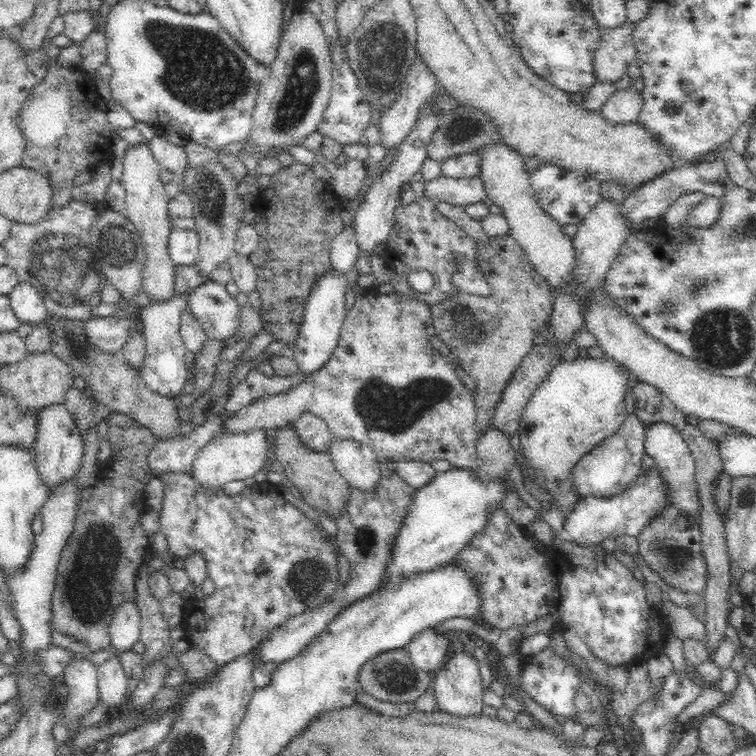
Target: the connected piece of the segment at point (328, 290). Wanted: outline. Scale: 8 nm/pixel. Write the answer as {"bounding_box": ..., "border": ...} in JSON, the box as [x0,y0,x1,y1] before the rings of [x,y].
{"bounding_box":[292,270,347,377],"border":[[[334,270],[318,279],[318,283],[311,293],[304,310],[298,336],[292,344],[292,359],[296,361],[299,372],[304,377],[310,377],[315,371],[323,368],[332,357],[342,328],[343,316],[347,310],[344,294],[346,294],[346,276],[342,277]]]}

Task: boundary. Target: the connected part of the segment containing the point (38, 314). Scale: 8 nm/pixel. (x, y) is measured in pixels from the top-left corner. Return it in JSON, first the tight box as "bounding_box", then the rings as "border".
{"bounding_box":[8,283,48,325],"border":[[[19,283],[8,299],[17,319],[24,324],[37,325],[48,315],[42,296],[27,283]]]}

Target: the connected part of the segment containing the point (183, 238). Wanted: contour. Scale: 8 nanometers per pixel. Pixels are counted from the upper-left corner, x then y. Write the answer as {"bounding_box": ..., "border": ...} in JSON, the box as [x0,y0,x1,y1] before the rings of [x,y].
{"bounding_box":[168,229,199,266],"border":[[[173,229],[168,243],[171,260],[178,266],[191,266],[199,256],[199,235],[196,230]]]}

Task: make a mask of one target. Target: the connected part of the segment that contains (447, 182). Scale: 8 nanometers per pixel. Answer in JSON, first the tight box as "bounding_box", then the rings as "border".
{"bounding_box":[423,175,488,207],"border":[[[442,175],[425,182],[423,196],[430,199],[433,204],[436,201],[444,201],[464,207],[488,199],[488,187],[479,176],[455,179]]]}

